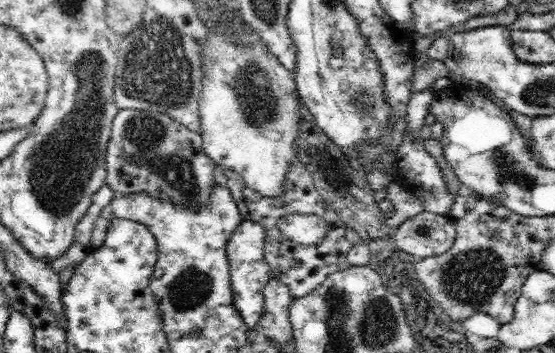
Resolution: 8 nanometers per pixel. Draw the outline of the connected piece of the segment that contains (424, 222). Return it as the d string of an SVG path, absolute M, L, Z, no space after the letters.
M427 210L407 219L392 233L399 250L422 258L444 254L453 245L455 236L451 221Z

